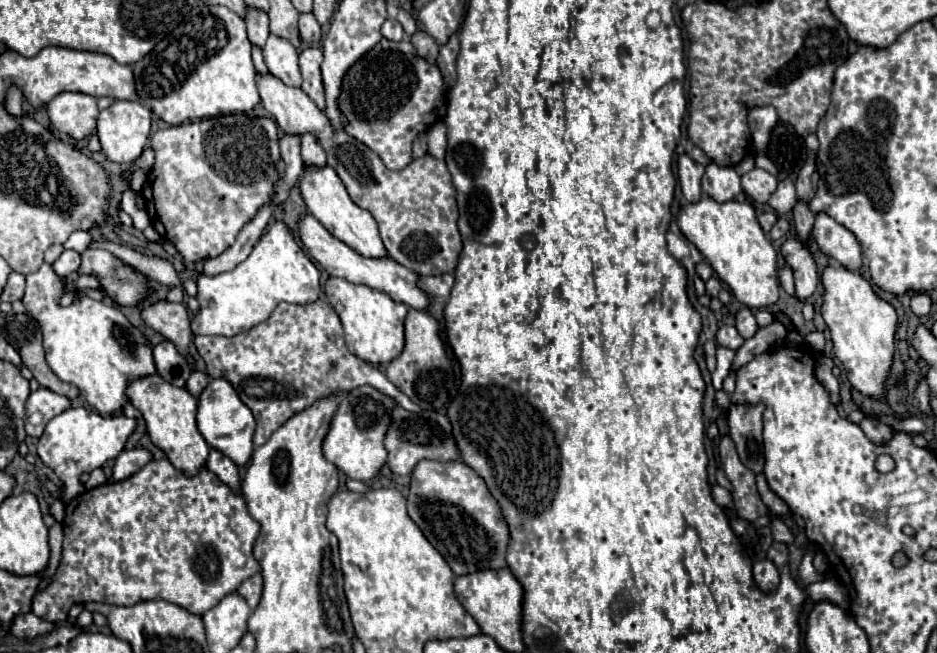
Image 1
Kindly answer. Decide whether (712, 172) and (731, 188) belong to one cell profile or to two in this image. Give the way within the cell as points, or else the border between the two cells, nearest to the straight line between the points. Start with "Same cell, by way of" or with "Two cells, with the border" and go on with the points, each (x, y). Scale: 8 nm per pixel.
Same cell, by way of (725, 176), (733, 176)

